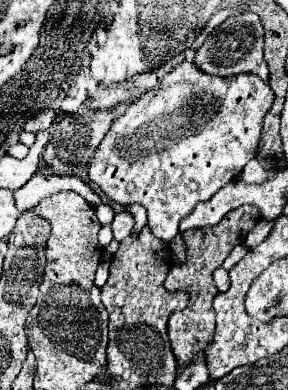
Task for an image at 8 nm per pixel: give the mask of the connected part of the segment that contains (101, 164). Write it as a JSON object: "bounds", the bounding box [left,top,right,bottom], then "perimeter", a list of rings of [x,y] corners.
{"bounds":[88,61,272,243],"perimeter":[[[182,61],[180,65],[176,65],[172,69],[172,73],[168,73],[164,77],[164,83],[154,87],[152,91],[148,91],[146,95],[142,95],[140,99],[132,101],[128,107],[126,107],[126,113],[120,115],[110,131],[106,133],[106,137],[102,139],[102,143],[98,145],[98,149],[94,151],[94,155],[90,157],[90,163],[88,163],[88,179],[94,181],[102,191],[104,195],[110,197],[110,201],[118,203],[118,205],[130,205],[130,203],[140,203],[146,207],[148,211],[148,227],[150,231],[154,233],[156,239],[164,241],[164,243],[170,243],[176,235],[178,235],[178,223],[180,219],[184,219],[192,207],[200,201],[208,201],[220,187],[224,187],[226,183],[230,181],[236,181],[238,175],[242,173],[242,167],[256,155],[256,149],[258,149],[258,139],[260,139],[260,129],[262,129],[262,121],[264,121],[264,115],[268,113],[270,105],[272,105],[272,89],[266,81],[262,81],[258,75],[252,75],[252,73],[242,73],[242,75],[234,75],[234,77],[212,77],[212,75],[206,75],[202,73],[200,69],[196,69],[194,63],[190,61]]]}

